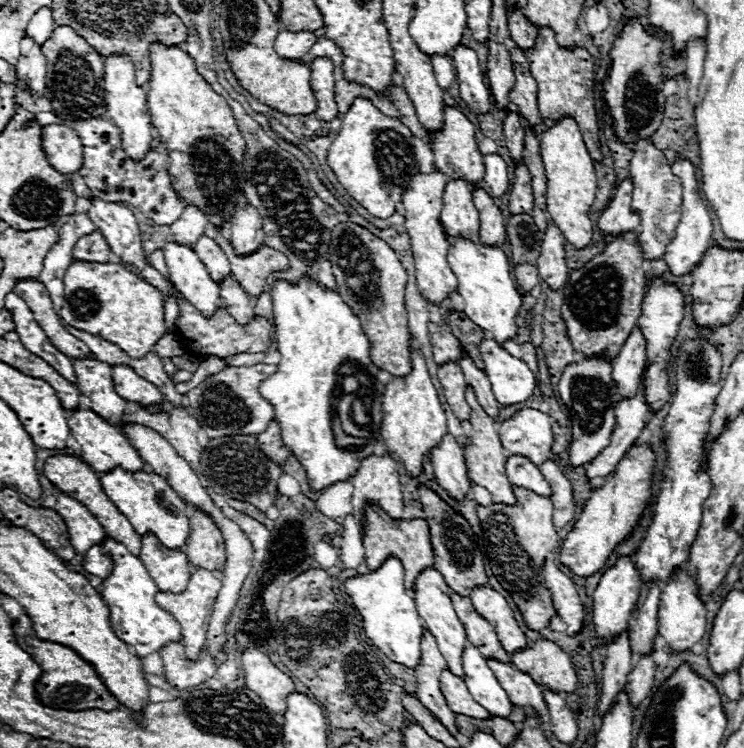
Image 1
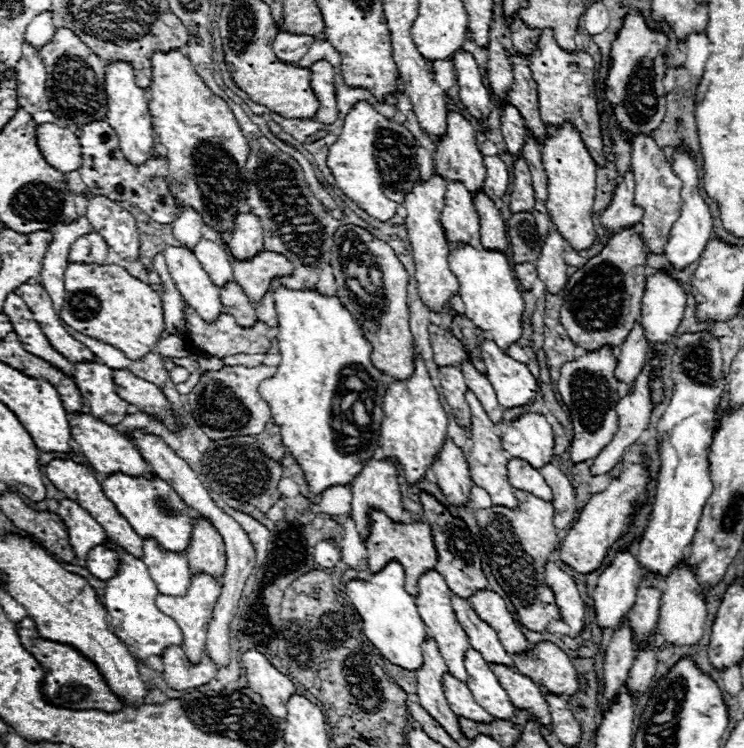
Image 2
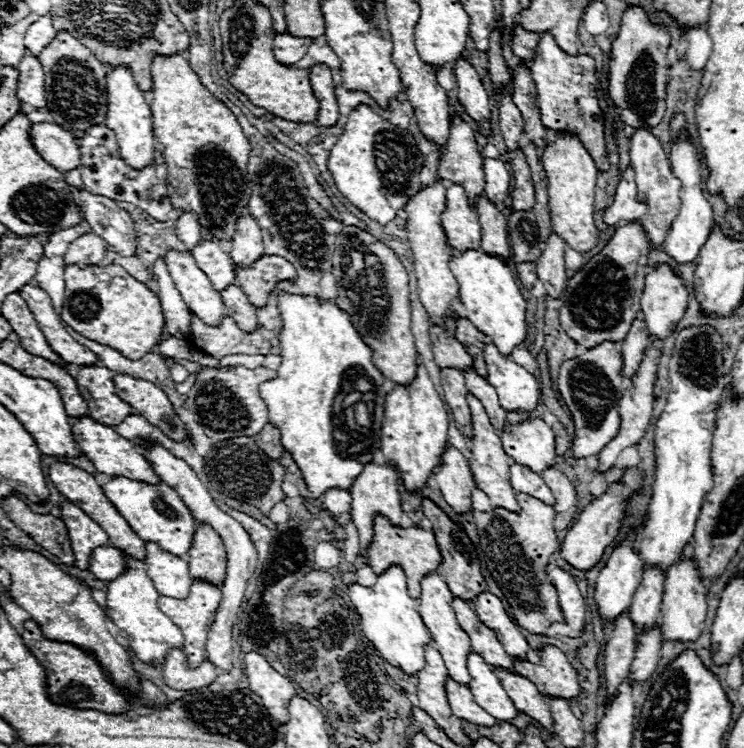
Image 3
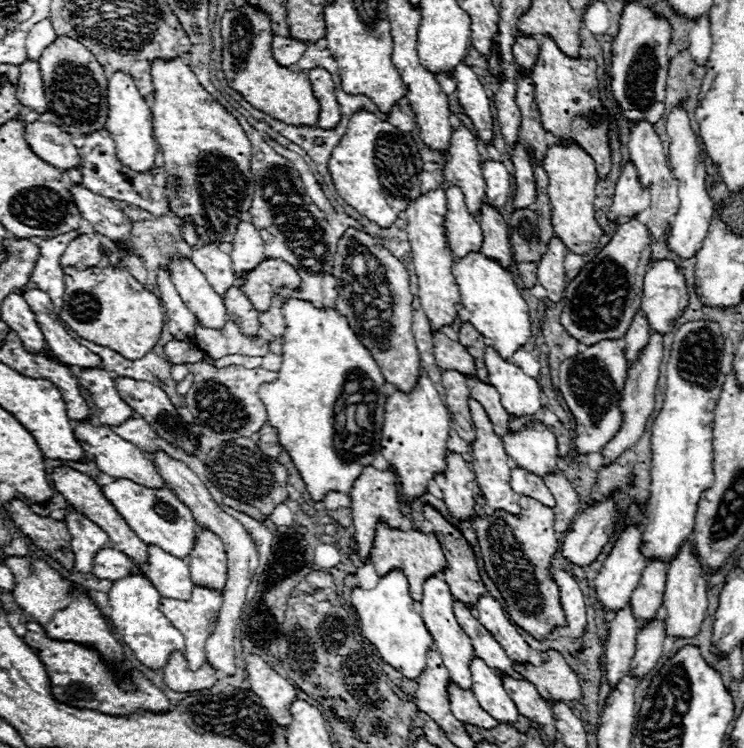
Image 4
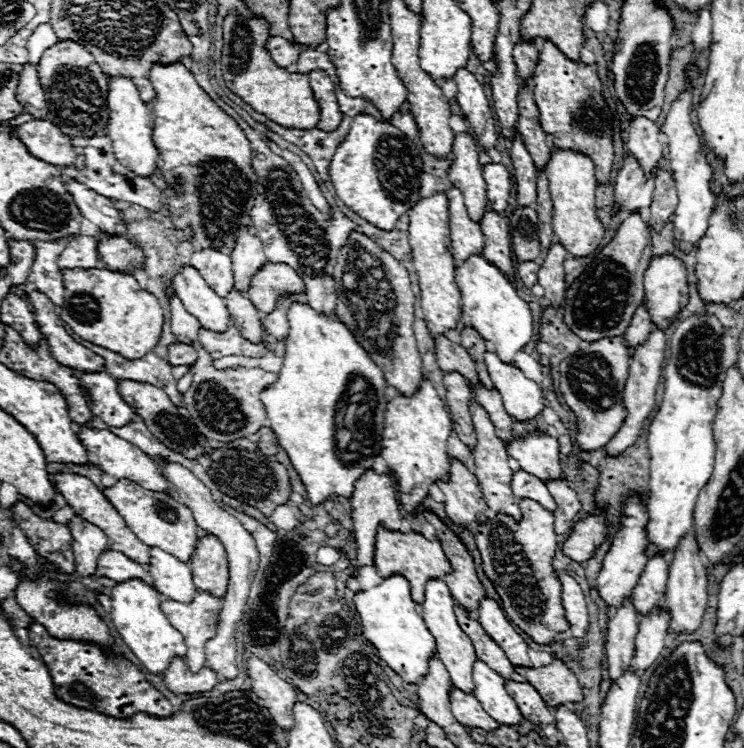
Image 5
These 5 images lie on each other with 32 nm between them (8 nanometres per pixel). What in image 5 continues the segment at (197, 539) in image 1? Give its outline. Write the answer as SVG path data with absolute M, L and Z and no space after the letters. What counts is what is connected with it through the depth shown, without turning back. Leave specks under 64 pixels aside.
M206 536L198 540L196 552L190 560L194 586L198 590L210 592L212 596L224 598L228 588L228 560L222 542L216 536Z

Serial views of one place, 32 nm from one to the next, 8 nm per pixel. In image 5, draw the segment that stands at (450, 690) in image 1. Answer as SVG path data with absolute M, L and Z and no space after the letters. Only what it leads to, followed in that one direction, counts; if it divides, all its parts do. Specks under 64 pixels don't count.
M452 688L450 692L450 704L454 718L464 724L464 728L482 728L486 732L492 732L498 728L498 722L486 714L482 704L476 700L474 694L464 694L458 688Z

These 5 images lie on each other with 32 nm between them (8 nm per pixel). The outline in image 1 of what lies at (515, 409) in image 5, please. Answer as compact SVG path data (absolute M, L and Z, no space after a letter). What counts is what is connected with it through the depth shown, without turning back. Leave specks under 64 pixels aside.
M482 340L480 354L494 396L502 406L520 404L534 396L538 382L526 362L510 356L496 340Z

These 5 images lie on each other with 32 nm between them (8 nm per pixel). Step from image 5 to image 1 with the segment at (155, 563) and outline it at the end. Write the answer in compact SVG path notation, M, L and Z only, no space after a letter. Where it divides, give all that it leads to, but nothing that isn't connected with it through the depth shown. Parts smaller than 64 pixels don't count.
M142 536L140 560L148 568L160 592L184 592L190 580L190 562L184 552L164 548L156 536Z

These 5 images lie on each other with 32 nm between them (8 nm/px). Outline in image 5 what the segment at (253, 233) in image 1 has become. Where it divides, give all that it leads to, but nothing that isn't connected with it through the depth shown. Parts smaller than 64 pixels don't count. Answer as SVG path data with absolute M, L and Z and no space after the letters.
M240 228L236 248L232 250L230 258L234 268L234 288L238 288L238 292L242 294L248 294L254 272L258 272L258 268L262 268L262 264L266 262L262 242L248 228Z

